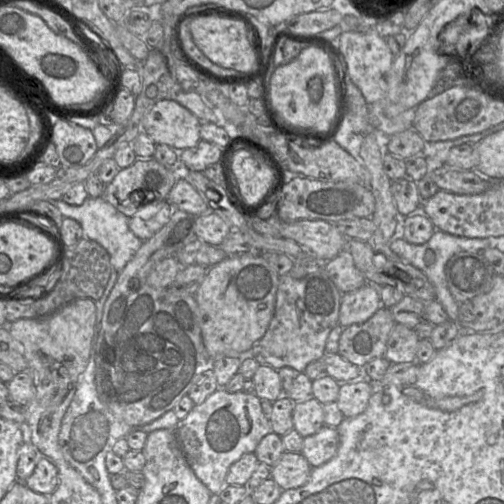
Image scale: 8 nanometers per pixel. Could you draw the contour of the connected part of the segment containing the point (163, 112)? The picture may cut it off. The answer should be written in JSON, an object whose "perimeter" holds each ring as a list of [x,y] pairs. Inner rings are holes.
{"perimeter":[[[162,99],[143,118],[143,131],[156,145],[165,144],[176,151],[195,146],[200,140],[201,121],[178,102]]]}

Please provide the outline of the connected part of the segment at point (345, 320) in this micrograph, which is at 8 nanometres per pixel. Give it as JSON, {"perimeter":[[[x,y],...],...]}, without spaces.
{"perimeter":[[[367,282],[354,291],[342,294],[339,324],[347,327],[352,324],[363,323],[382,306],[379,289]]]}

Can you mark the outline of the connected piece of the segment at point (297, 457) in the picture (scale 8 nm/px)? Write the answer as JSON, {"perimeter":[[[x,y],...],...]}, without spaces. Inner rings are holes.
{"perimeter":[[[284,452],[271,467],[271,478],[283,489],[303,486],[310,478],[312,466],[301,453]]]}

